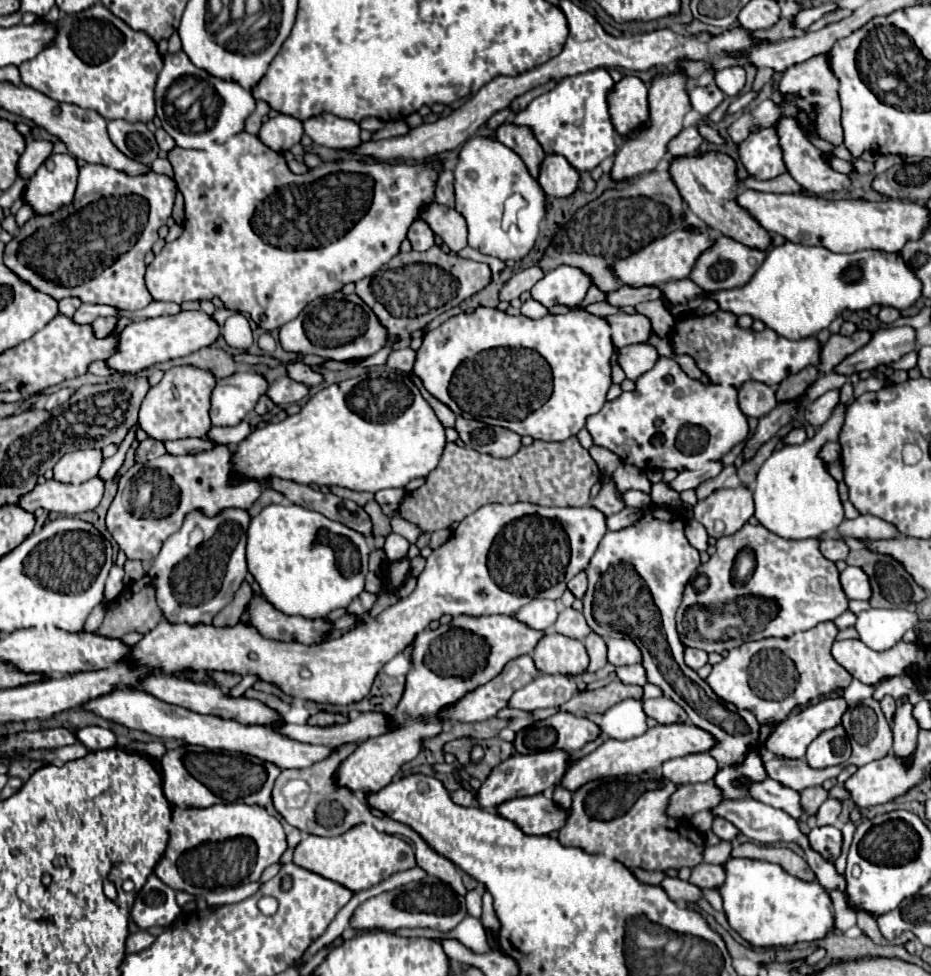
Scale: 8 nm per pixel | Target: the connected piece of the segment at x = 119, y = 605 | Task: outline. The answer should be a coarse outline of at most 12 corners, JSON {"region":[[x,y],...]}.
{"region":[[145,576],[107,604],[95,634],[147,634],[163,614]]}

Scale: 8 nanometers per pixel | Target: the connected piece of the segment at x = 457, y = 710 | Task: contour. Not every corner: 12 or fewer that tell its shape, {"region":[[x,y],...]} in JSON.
{"region":[[529,654],[447,706],[443,722],[489,720],[537,676]]}

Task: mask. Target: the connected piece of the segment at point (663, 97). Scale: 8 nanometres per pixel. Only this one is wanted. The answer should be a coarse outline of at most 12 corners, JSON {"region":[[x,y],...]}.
{"region":[[681,72],[649,88],[647,126],[625,138],[615,180],[655,170],[691,110]]}

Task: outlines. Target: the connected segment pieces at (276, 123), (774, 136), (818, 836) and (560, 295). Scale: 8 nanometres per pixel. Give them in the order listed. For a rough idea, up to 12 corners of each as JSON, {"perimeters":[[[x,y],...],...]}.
{"perimeters":[[[287,114],[263,122],[257,138],[275,152],[299,144],[303,124]],[[777,124],[751,132],[739,160],[755,180],[787,172]],[[833,826],[809,832],[811,848],[819,854],[841,854],[843,836]],[[557,266],[531,288],[551,308],[579,306],[591,280],[579,268]]]}

